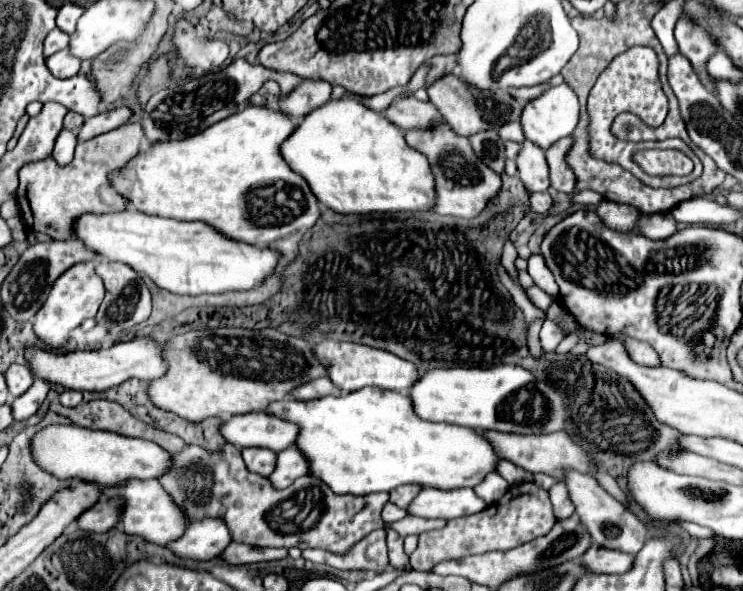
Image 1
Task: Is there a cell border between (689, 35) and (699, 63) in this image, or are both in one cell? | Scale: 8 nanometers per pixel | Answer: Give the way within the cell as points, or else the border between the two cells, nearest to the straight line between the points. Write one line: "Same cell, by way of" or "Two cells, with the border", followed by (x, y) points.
Same cell, by way of (705, 52)

